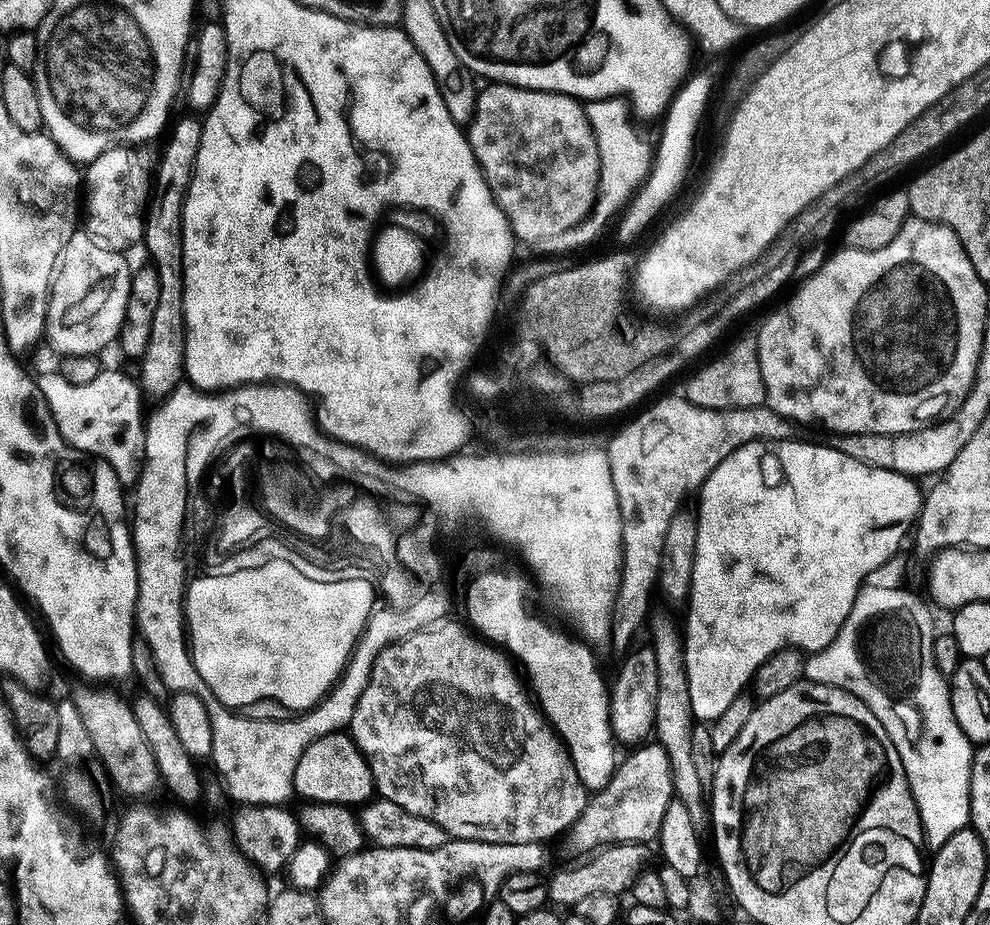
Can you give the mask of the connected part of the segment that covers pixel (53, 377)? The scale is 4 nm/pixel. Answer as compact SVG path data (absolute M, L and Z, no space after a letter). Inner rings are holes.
M59 370L38 376L40 393L62 434L62 438L80 452L104 460L114 470L121 485L132 486L140 479L144 458L144 430L146 408L140 401L142 388L135 379L124 372L101 370L98 378L83 386L66 382ZM133 380L133 381L132 381Z

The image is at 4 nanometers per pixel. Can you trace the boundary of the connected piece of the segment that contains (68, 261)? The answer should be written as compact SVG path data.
M78 230L66 242L52 278L44 327L47 343L52 343L53 350L60 352L61 357L103 353L103 348L119 337L133 274L127 263L123 251L103 249L84 230Z

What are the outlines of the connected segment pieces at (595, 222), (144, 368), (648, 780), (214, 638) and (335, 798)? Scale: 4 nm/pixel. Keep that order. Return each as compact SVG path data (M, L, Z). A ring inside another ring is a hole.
M620 96L591 100L585 105L587 120L594 130L595 141L598 144L599 186L597 196L588 218L580 220L568 230L554 234L553 237L543 237L540 240L538 250L541 250L541 255L570 254L592 243L601 234L603 225L616 211L615 216L627 205L637 188L646 180L653 166L654 154L651 145L649 148L632 122L630 110L632 111L629 101Z
M184 116L171 125L160 156L160 165L154 172L150 199L144 217L142 243L150 266L158 274L158 307L150 325L150 343L139 357L138 380L145 389L167 394L181 383L184 376L184 263L182 262L182 226L184 225L184 193L192 181L192 167L196 165L198 146L202 142L204 125L201 117Z
M644 742L619 761L616 773L605 788L589 799L584 812L570 829L570 837L580 848L595 850L606 844L642 844L660 835L662 814L674 799L672 766L666 750L658 742Z
M272 572L272 580L268 580L268 576L264 576L264 584L260 584L260 588L256 588L256 596L252 596L252 600L256 600L256 604L248 604L248 600L244 600L244 608L240 608L240 600L236 600L236 604L232 604L232 608L228 608L228 612L224 612L224 600L220 600L220 608L208 608L208 616L212 616L212 620L216 620L216 616L220 616L220 624L212 624L212 620L208 620L208 624L186 624L186 636L190 641L192 661L198 674L202 674L202 682L206 682L206 686L210 686L210 690L218 698L218 702L222 702L227 708L248 710L244 708L258 703L259 700L273 700L274 703L289 708L289 713L307 712L309 708L319 704L327 696L332 685L339 680L353 648L357 645L360 635L365 629L368 617L374 612L374 585L371 580L364 584L362 597L364 604L359 617L352 620L352 612L356 612L356 608L352 608L352 604L320 604L320 600L324 600L324 596L284 596L284 572Z
M344 730L326 734L306 746L302 758L298 758L292 787L297 797L305 796L305 801L317 804L363 806L374 796L370 766L356 741Z

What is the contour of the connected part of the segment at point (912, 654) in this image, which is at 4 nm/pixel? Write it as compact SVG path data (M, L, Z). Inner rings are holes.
M902 586L892 590L861 588L834 642L804 660L804 676L838 686L870 706L902 758L924 828L924 843L935 850L950 834L969 827L974 745L954 718L949 681L934 666L933 609L905 590Z

